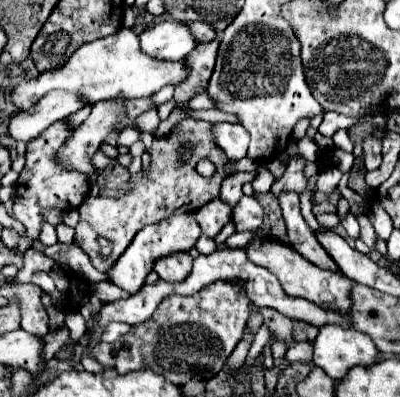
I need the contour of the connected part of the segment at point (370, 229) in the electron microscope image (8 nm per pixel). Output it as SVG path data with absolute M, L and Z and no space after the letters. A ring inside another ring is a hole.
M360 214L360 216L358 216L358 222L360 222L360 238L362 238L370 248L374 248L376 232L374 232L374 226L370 224L370 218L368 218L366 214Z

